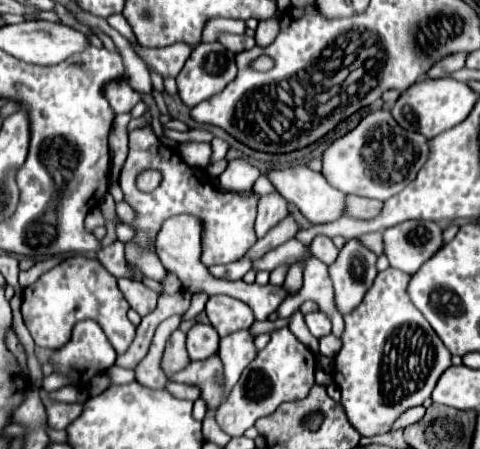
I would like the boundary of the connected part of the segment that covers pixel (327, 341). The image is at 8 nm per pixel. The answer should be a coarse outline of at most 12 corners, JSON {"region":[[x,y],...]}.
{"region":[[334,335],[320,339],[320,353],[334,357],[340,351],[340,339]]}

